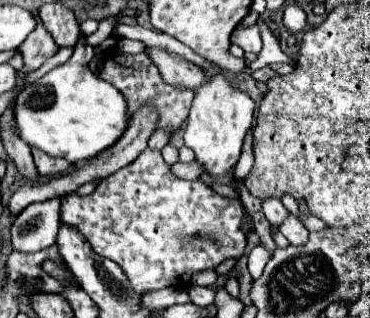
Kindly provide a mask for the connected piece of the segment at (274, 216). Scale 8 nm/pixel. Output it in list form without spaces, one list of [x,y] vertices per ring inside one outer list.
[[[267,199],[267,201],[263,201],[263,213],[265,213],[267,221],[271,225],[275,225],[275,227],[279,227],[287,219],[287,215],[289,215],[279,199]]]

